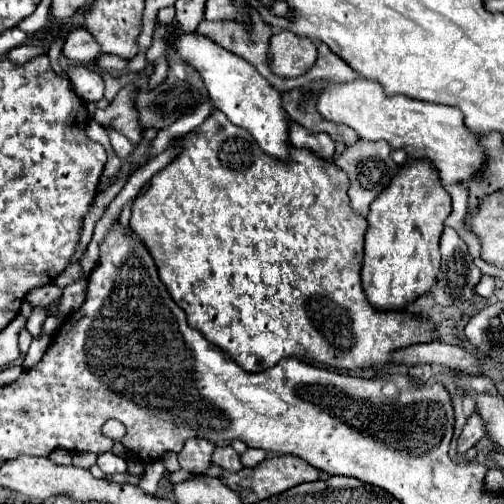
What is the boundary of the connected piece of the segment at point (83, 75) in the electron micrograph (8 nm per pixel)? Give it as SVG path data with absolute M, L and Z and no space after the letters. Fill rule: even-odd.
M72 67L68 71L68 77L80 99L100 101L104 97L104 79L98 73L94 73L86 67Z

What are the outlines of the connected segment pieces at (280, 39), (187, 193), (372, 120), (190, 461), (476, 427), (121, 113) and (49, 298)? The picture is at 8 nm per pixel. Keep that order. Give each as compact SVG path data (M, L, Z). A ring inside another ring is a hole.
M292 31L274 33L268 51L270 69L282 77L304 75L316 61L316 45Z
M214 109L210 117L194 131L186 133L184 137L172 139L172 145L178 147L180 153L176 159L172 159L162 171L158 171L150 179L148 189L140 197L136 197L136 201L132 203L130 229L146 245L148 253L152 255L156 263L162 283L166 285L176 305L184 309L184 313L188 315L188 323L196 327L198 331L202 331L204 337L208 337L208 341L212 341L214 345L230 353L230 357L242 369L258 373L258 371L270 369L284 357L298 357L298 359L306 357L306 359L314 359L314 361L338 367L338 369L356 369L356 367L388 363L390 353L394 349L408 347L414 343L428 343L436 339L436 333L432 331L430 321L418 319L404 311L380 313L366 301L362 285L360 285L360 265L362 265L362 251L364 251L364 233L368 229L368 223L362 215L352 211L350 199L348 199L348 175L338 165L334 165L334 161L324 161L314 151L298 149L298 147L292 147L288 159L284 161L272 155L266 155L246 129L236 127L218 109Z
M364 77L350 83L330 83L322 89L318 95L318 113L332 123L352 127L360 139L382 139L392 149L404 149L410 159L428 159L438 171L442 185L462 183L484 165L484 151L478 139L466 129L460 109L432 105L410 97L388 97L376 81Z
M188 439L182 447L182 451L178 453L178 461L180 461L180 467L184 471L190 471L190 473L204 473L208 467L210 467L210 455L214 451L214 445L206 439Z
M474 411L468 417L468 421L466 421L464 429L462 429L462 435L458 439L458 453L466 453L470 447L474 447L484 437L484 431L486 431L484 419L480 417L478 411Z
M124 87L108 105L108 109L96 109L94 121L98 121L102 127L110 127L112 131L126 135L136 145L140 143L142 129L136 125L136 109L132 109L132 101L128 101L128 93L132 93L132 89L136 87Z
M36 287L26 295L26 301L32 307L46 307L46 305L54 305L62 295L62 289L58 287Z

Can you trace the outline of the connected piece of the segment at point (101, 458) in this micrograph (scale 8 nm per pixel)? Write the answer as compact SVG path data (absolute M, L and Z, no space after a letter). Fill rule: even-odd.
M112 451L98 455L98 467L106 473L106 475L114 475L114 473L124 473L126 471L126 459L114 455Z

